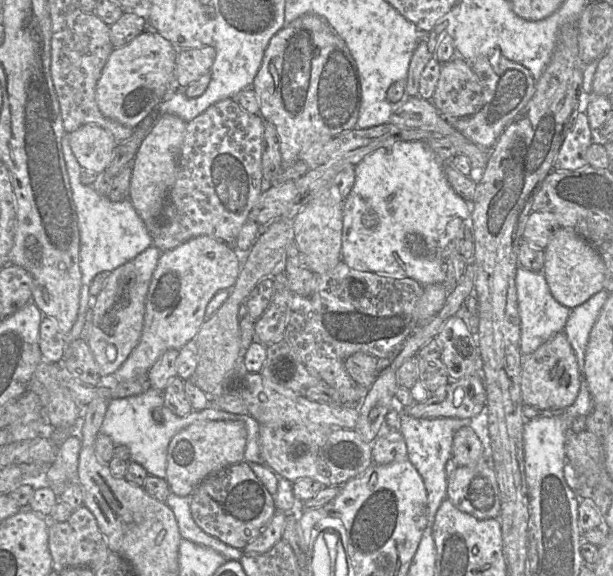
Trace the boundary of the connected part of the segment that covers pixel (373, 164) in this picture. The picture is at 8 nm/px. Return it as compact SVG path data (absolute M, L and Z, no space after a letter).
M410 141L410 142L395 142L390 146L386 146L383 148L380 148L367 157L363 159L362 162L360 162L356 166L356 180L354 187L347 197L347 199L344 200L343 203L343 231L342 231L342 260L345 262L349 267L354 268L359 271L367 271L376 273L385 277L391 277L394 279L403 279L403 278L412 278L415 279L417 282L419 282L422 286L428 286L432 284L447 284L447 265L443 261L442 255L441 255L441 248L440 248L440 237L445 232L446 227L448 223L454 219L455 217L459 217L463 220L466 220L468 217L470 217L470 206L473 202L466 202L461 196L459 196L454 189L451 187L450 183L447 180L445 171L444 171L444 165L445 162L451 162L451 161L443 161L428 145L426 141Z

